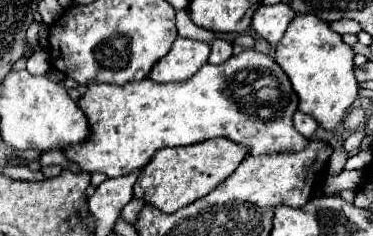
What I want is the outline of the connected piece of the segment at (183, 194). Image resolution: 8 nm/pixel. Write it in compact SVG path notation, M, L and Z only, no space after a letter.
M216 138L192 146L158 150L152 162L148 162L148 166L142 168L134 184L134 198L142 198L146 204L152 204L164 212L176 212L178 208L192 204L194 200L214 190L238 168L238 164L246 156L248 156L248 148L228 138Z

